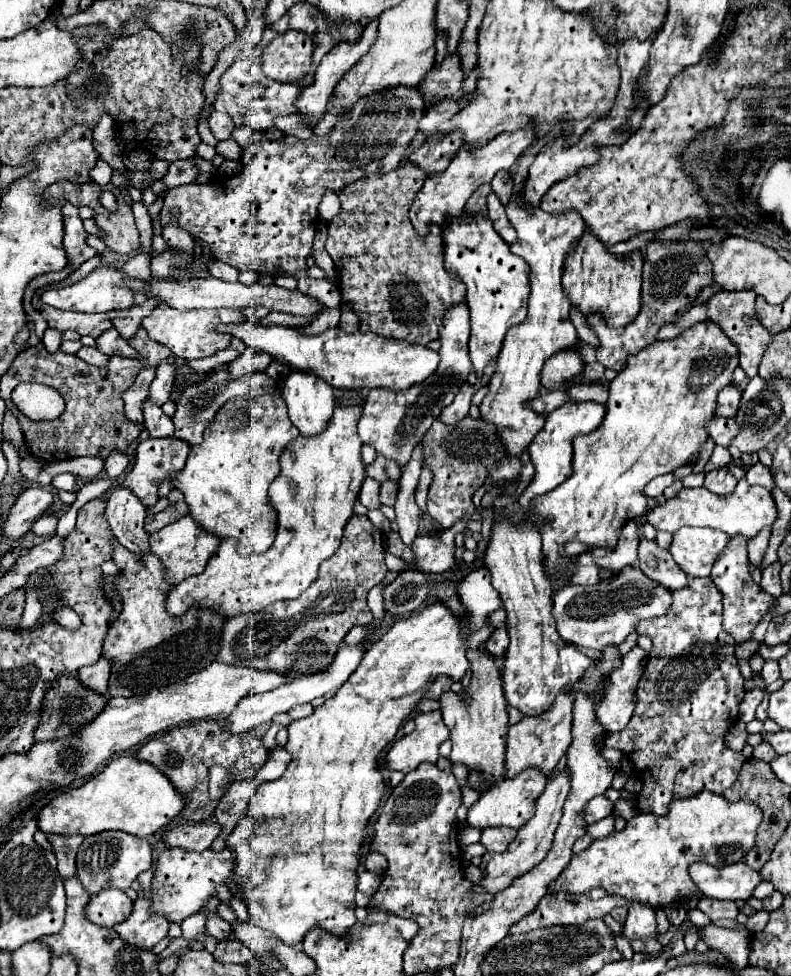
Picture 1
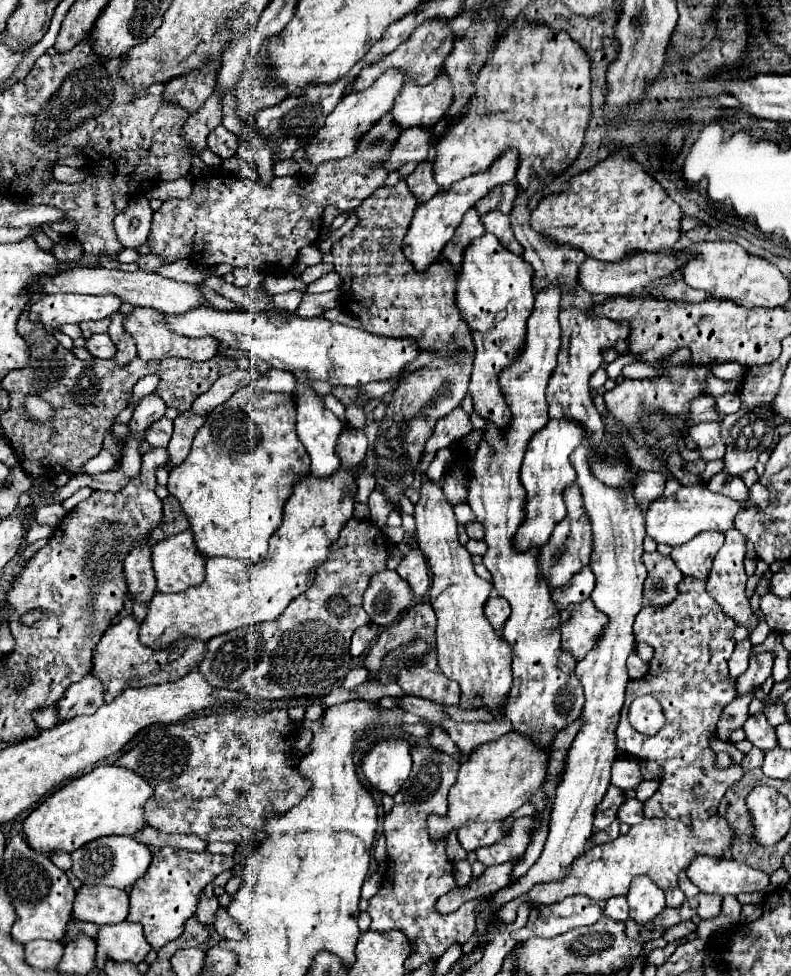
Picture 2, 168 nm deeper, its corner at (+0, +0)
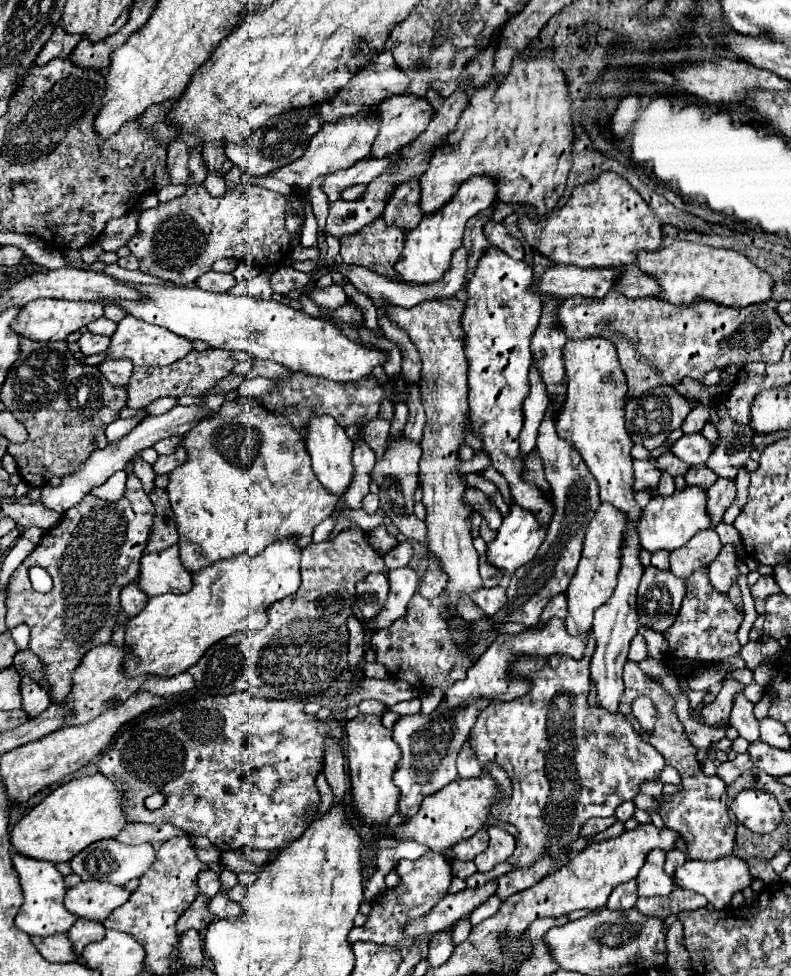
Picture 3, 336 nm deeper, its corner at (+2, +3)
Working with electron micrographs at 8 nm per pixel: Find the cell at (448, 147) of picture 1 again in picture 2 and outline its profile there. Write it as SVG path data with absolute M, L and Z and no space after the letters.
M430 161L418 163L416 169L406 177L406 185L408 185L410 193L418 199L418 203L432 199L440 191L434 177L432 177L432 163Z

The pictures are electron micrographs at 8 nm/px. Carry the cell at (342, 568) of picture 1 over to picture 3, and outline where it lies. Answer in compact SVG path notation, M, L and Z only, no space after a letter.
M350 526L338 532L332 540L324 542L310 542L302 550L302 584L294 596L282 598L268 608L270 622L266 628L256 632L236 632L220 642L212 644L204 656L188 670L194 680L196 688L204 694L218 696L230 692L250 692L256 698L266 700L280 700L280 698L294 698L304 700L324 692L348 666L348 618L354 616L352 602L356 594L356 584L364 580L372 572L386 572L382 554L372 548L366 538L366 532L360 526Z

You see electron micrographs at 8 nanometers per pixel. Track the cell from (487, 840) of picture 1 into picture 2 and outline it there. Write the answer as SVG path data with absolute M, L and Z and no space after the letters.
M530 817L516 819L512 833L508 837L500 839L498 843L494 843L490 847L482 847L480 851L476 851L478 861L484 863L486 867L492 867L492 865L500 865L500 863L506 863L510 859L522 857L528 843L530 843L530 833L528 833L530 825L532 825Z

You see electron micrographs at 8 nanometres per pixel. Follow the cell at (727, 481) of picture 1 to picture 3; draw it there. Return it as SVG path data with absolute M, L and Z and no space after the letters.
M718 478L712 488L708 488L708 504L710 504L710 516L714 516L714 526L722 520L722 514L728 506L736 500L736 482Z

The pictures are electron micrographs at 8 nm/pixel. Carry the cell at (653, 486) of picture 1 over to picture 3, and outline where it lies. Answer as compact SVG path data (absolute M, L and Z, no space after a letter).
M634 460L634 490L648 490L648 488L656 488L660 482L660 470L654 468L650 462L646 460Z

